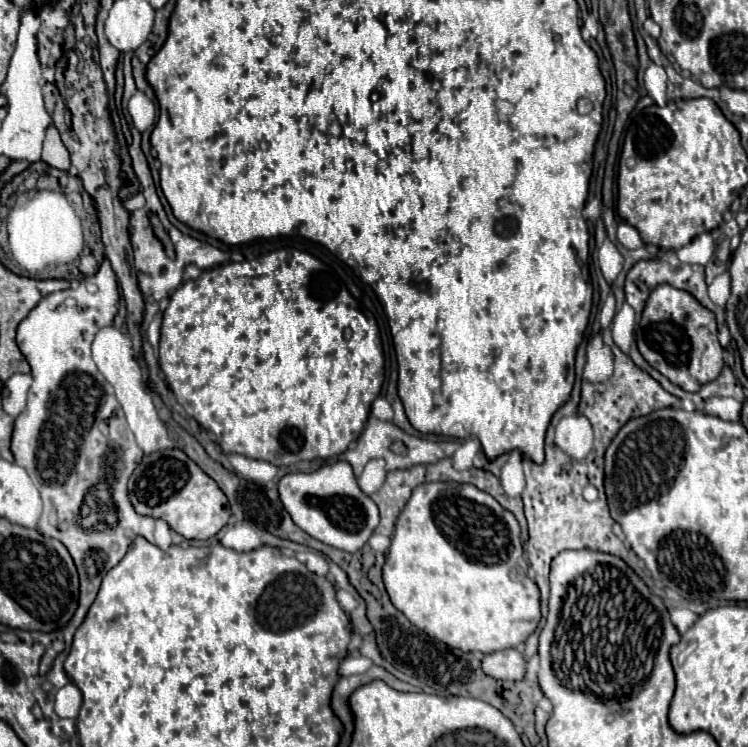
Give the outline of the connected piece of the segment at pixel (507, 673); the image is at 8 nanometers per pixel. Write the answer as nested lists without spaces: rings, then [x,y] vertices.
[[[508,648],[508,650],[486,654],[482,658],[482,668],[488,676],[498,680],[524,680],[526,660],[520,650]]]

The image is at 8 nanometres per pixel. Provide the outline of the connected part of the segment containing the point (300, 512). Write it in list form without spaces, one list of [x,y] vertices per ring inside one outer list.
[[[340,460],[336,464],[320,466],[314,472],[286,474],[278,482],[280,500],[294,524],[308,532],[312,538],[346,552],[360,550],[380,522],[378,506],[368,494],[360,490],[356,476],[352,480],[352,474],[352,466]]]

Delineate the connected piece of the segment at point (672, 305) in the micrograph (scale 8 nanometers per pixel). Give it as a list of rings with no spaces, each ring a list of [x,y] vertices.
[[[660,284],[650,294],[642,312],[636,344],[646,362],[682,390],[696,392],[702,384],[716,380],[722,372],[722,348],[716,336],[716,316],[690,292]]]

